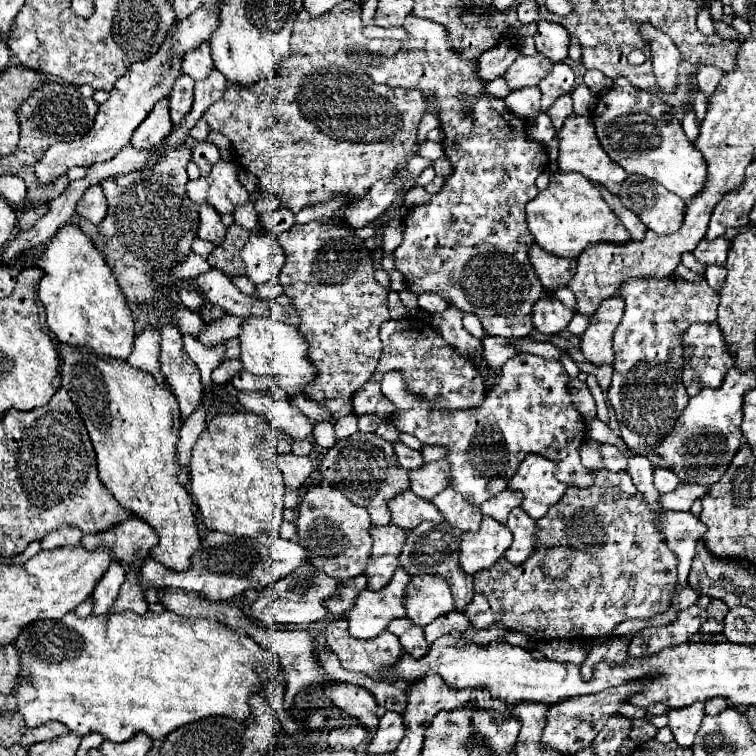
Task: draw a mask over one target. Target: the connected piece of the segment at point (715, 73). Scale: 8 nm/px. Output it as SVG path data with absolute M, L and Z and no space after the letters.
M711 66L699 68L699 72L697 72L697 88L703 90L707 98L711 98L713 92L717 90L717 86L719 86L719 80L723 78L723 74L725 72L721 68L711 68Z

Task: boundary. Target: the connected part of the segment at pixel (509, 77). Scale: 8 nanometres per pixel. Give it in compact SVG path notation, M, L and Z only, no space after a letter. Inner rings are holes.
M521 54L501 78L507 80L509 90L519 90L523 86L537 86L539 80L551 70L551 66L553 62L549 62L541 54L535 54L535 56Z

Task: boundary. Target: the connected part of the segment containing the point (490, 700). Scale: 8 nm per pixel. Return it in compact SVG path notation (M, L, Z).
M475 689L474 690L474 700L481 706L481 708L485 708L485 710L497 710L497 712L503 712L505 708L505 704L501 702L501 700L497 700L497 698L493 698L486 689Z

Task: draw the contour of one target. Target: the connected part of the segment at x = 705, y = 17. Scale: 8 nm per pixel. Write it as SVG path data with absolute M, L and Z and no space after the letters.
M703 8L703 10L699 12L699 16L697 16L697 28L699 28L699 32L705 34L705 36L715 34L715 28L713 28L713 24L711 24L711 14L709 14L707 8Z

